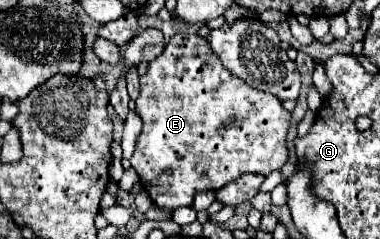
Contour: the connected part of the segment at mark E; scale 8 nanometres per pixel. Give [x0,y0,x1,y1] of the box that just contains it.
[129,35,291,211]

